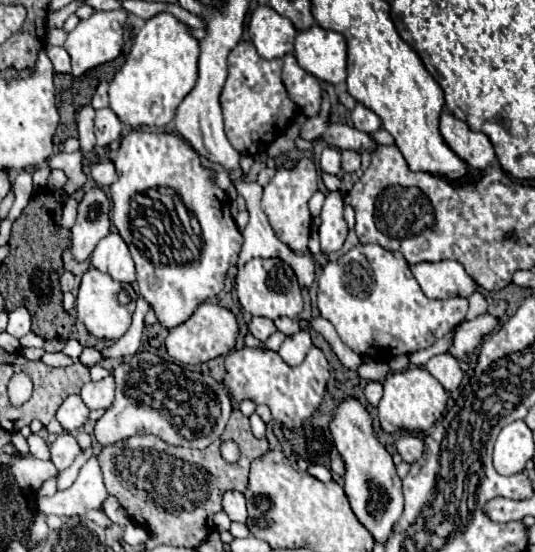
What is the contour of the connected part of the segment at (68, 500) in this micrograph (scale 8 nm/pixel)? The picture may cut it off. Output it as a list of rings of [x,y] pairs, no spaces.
[[[93,455],[81,467],[77,481],[69,489],[39,499],[37,509],[45,515],[53,513],[59,517],[71,517],[71,515],[81,515],[89,509],[101,509],[105,497],[107,497],[107,489],[103,485],[99,459]]]

